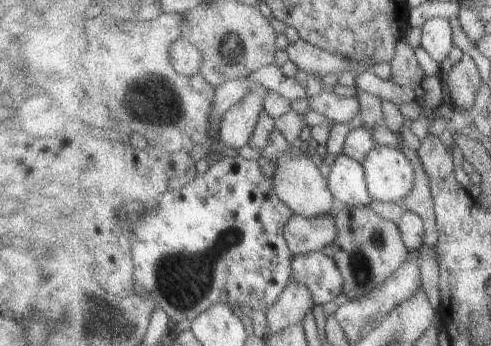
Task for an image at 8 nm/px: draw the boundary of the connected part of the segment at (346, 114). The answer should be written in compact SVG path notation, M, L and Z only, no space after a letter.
M324 90L316 96L307 96L308 111L316 112L336 123L348 123L360 115L358 98L338 96L333 91Z

